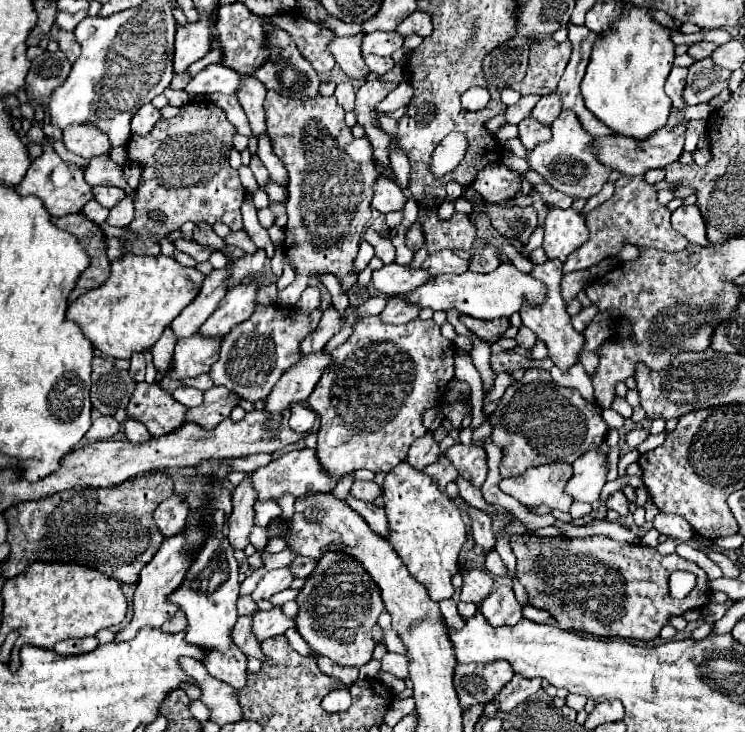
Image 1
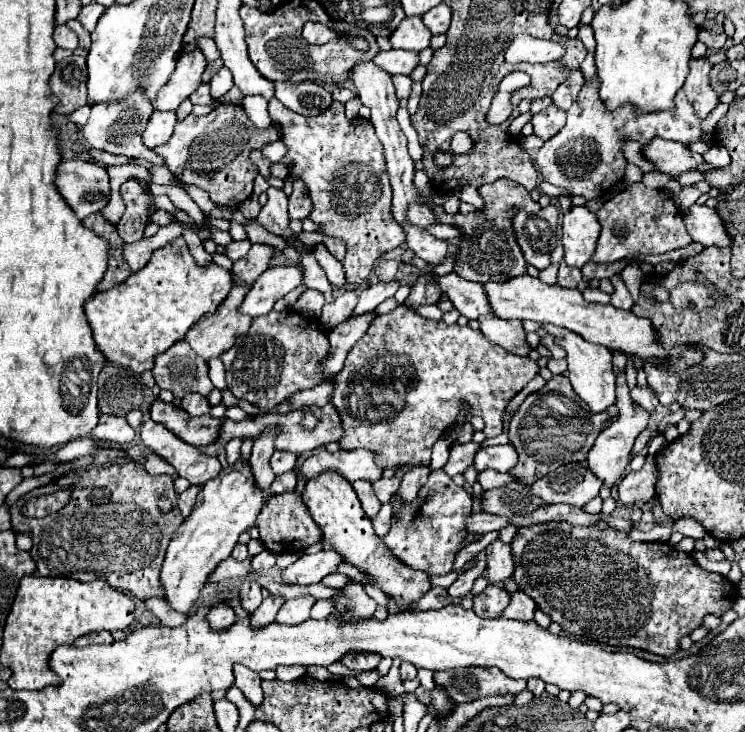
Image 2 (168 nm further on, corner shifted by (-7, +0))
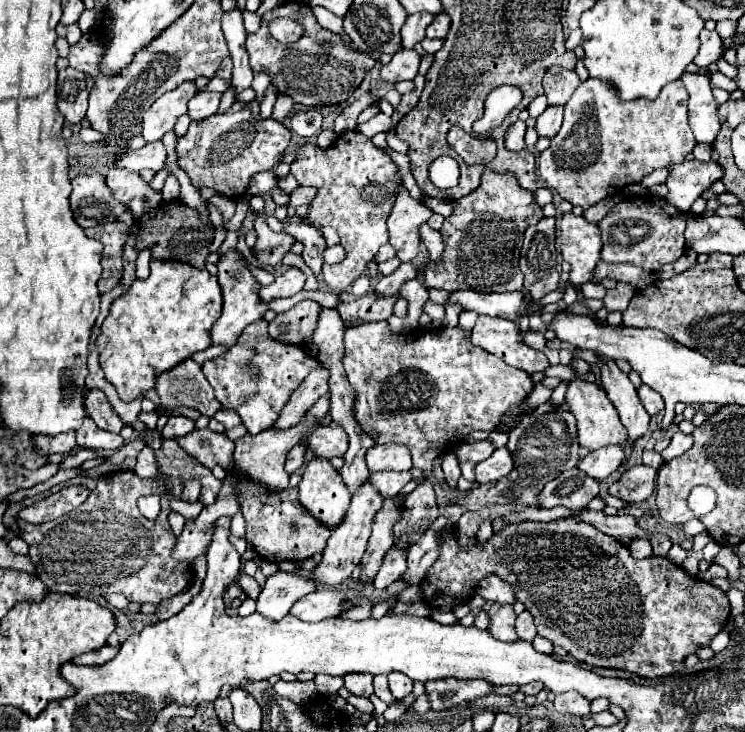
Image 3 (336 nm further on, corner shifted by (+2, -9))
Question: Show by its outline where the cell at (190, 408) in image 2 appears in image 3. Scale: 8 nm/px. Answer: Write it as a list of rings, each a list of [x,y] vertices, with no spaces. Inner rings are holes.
[[[169,416],[161,436],[163,438],[177,438],[177,436],[185,436],[195,428],[195,420],[187,418],[187,416]]]

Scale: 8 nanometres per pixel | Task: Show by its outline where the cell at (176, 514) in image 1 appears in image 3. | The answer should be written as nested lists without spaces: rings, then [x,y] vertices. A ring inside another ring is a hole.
[[[189,480],[181,492],[181,500],[185,502],[197,502],[199,500],[199,490],[201,490],[201,484],[197,480]]]

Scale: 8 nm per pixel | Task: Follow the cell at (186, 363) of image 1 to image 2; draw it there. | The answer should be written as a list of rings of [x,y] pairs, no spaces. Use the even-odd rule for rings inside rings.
[[[236,283],[216,313],[204,315],[186,335],[186,341],[202,359],[208,361],[222,355],[236,343],[236,337],[248,333],[252,317],[238,311],[248,289],[248,283]]]

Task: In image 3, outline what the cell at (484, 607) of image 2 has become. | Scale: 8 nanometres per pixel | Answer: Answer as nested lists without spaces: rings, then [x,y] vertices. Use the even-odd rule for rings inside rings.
[[[491,604],[489,606],[489,632],[491,636],[495,636],[497,640],[503,640],[503,642],[513,642],[517,640],[515,638],[515,632],[513,632],[513,624],[515,624],[515,612],[513,612],[513,606],[511,604]]]

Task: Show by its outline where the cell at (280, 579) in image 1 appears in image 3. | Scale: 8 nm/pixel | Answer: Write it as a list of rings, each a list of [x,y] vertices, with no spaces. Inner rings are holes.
[[[365,482],[359,488],[359,492],[355,492],[355,496],[351,498],[347,518],[337,526],[337,530],[331,532],[331,538],[327,540],[327,546],[323,550],[323,560],[311,572],[311,578],[317,584],[325,584],[329,588],[335,588],[335,586],[341,586],[347,578],[351,578],[353,568],[361,562],[361,558],[365,554],[367,540],[371,536],[373,516],[375,516],[375,510],[379,510],[379,506],[383,506],[383,496],[377,494],[377,490],[371,490],[371,486],[367,486],[367,482]]]

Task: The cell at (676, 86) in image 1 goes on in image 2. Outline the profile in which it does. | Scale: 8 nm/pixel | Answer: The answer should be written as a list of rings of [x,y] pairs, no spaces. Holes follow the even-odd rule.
[[[690,59],[690,73],[684,83],[684,91],[688,101],[694,105],[698,117],[708,117],[712,109],[718,105],[720,95],[710,87],[710,71],[712,63],[708,59]]]

